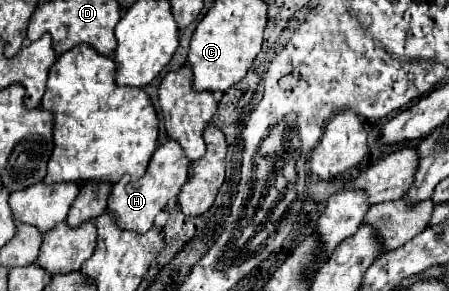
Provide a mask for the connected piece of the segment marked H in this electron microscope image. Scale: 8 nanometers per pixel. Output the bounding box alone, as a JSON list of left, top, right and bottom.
[108,139,190,233]

